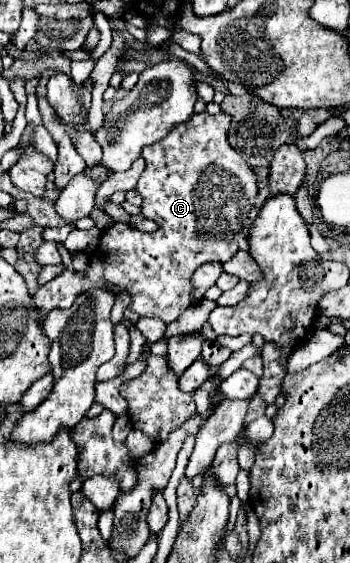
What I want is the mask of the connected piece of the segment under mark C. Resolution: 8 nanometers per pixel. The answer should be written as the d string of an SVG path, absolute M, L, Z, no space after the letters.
M207 111L193 113L187 121L177 123L163 141L143 147L141 157L145 159L147 165L135 189L143 197L141 205L143 215L153 219L159 225L159 229L155 233L143 233L139 229L119 229L119 225L113 225L115 237L111 237L111 227L105 229L99 247L91 257L91 267L87 267L81 273L65 269L53 281L37 289L33 301L41 309L41 317L55 307L63 309L71 307L75 295L97 287L107 289L109 283L115 283L131 293L133 297L131 309L141 317L157 317L165 323L171 323L185 309L193 305L193 285L191 285L193 271L207 261L231 259L239 251L239 241L249 235L249 229L259 213L259 209L255 207L257 177L253 169L245 163L245 159L229 145L227 141L229 127L231 127L229 113L217 113L217 115L211 115Z

